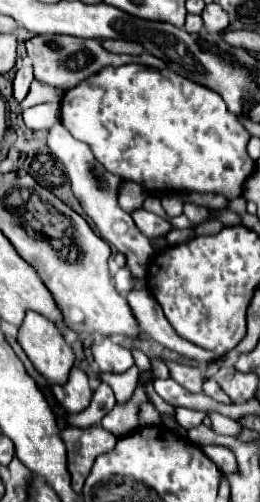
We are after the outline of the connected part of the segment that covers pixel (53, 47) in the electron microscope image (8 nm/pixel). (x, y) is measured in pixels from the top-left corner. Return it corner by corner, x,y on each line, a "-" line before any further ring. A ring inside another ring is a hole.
36,35
26,41
26,49
28,49
28,57
32,59
34,79
50,87
62,89
62,91
76,87
80,81
96,75
104,67
118,67
126,63
142,63
142,65
160,67
160,69
166,67
160,59
152,57
150,53
142,53
136,57
134,55
114,55
102,49
98,39
80,39
80,37
68,37
68,35

